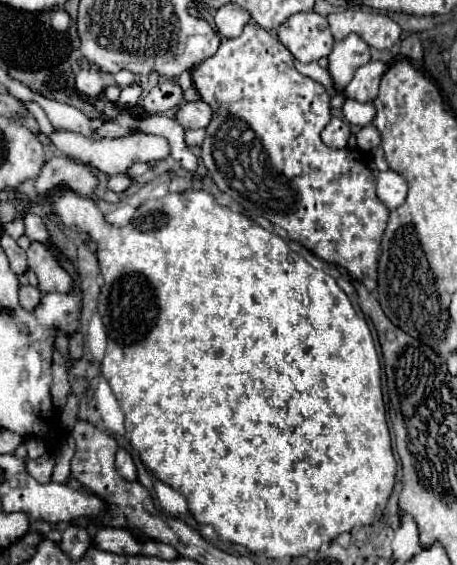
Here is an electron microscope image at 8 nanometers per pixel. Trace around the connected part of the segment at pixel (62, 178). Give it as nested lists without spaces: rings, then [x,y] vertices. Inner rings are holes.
[[[53,157],[43,165],[39,179],[37,179],[39,201],[47,203],[45,201],[47,191],[61,187],[61,185],[77,191],[83,197],[87,197],[95,191],[95,187],[99,185],[99,179],[83,163],[77,163],[69,157]]]

